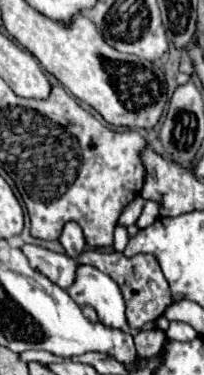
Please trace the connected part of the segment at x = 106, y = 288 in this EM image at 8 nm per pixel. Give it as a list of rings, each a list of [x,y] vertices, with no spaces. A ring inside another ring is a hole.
[[[79,265],[77,267],[77,283],[73,283],[73,287],[67,289],[69,295],[73,295],[73,301],[77,305],[91,305],[101,323],[109,325],[109,327],[117,327],[121,331],[129,331],[131,335],[137,335],[139,329],[131,327],[127,323],[127,315],[125,315],[125,299],[117,287],[117,283],[97,271],[95,267],[89,265]]]

